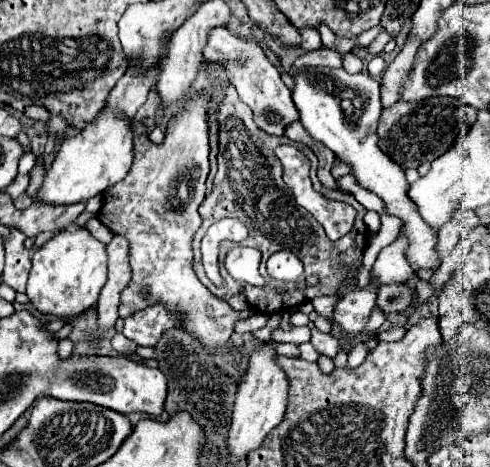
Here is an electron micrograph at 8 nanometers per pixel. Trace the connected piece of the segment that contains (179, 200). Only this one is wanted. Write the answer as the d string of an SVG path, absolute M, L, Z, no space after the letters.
M204 91L204 95L196 95L194 99L186 101L184 111L180 111L168 125L166 129L166 139L162 145L154 145L148 139L146 127L140 121L132 121L132 133L134 133L134 161L132 161L132 169L128 171L128 175L118 181L116 185L112 185L112 189L104 191L104 205L100 209L98 219L112 229L114 233L120 233L128 239L130 243L130 267L132 267L132 277L128 283L128 289L124 289L124 293L120 293L120 317L128 317L128 313L134 313L138 309L150 307L154 303L164 305L178 321L178 325L182 329L186 329L196 341L204 343L206 349L210 351L214 365L218 365L218 369L230 377L236 385L240 385L244 371L240 369L242 363L242 355L234 353L234 347L228 345L232 333L234 333L234 323L238 319L246 319L254 313L254 309L244 309L244 311L232 311L232 307L214 297L196 277L194 269L192 269L192 237L196 233L196 229L202 225L198 207L204 201L204 181L208 175L208 123L206 123L206 107L204 107L204 97L208 93Z

